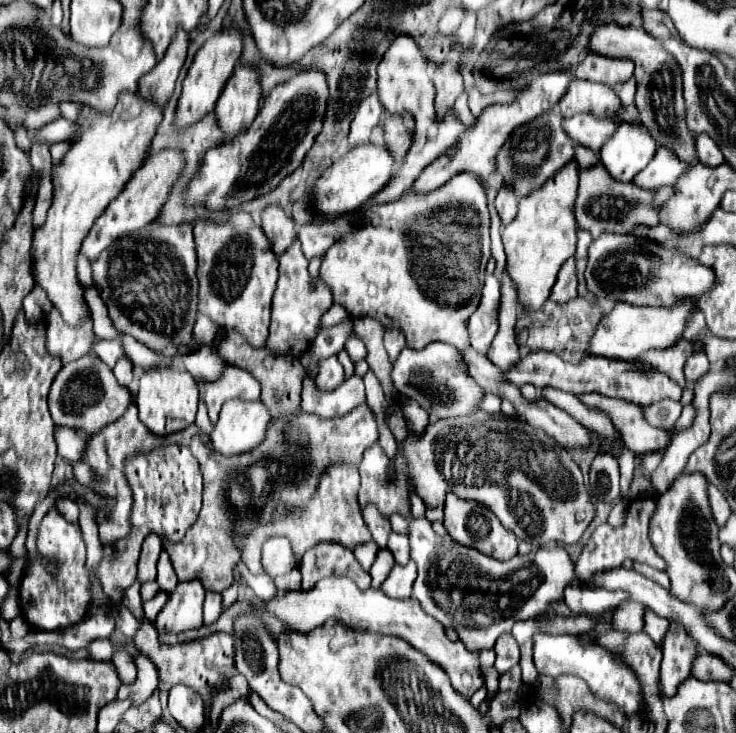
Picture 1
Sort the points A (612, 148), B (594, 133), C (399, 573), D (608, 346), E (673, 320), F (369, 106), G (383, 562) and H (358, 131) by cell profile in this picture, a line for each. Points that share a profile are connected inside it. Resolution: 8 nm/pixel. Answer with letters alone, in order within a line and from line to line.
A
B
C
D E
F H
G

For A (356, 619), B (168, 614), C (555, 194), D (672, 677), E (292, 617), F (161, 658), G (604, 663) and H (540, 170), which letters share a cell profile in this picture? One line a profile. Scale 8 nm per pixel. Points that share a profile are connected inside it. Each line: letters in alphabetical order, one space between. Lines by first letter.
A E
B
C
D
F
G
H

